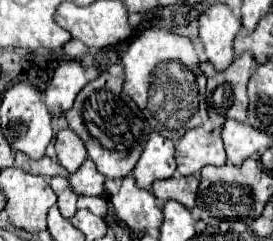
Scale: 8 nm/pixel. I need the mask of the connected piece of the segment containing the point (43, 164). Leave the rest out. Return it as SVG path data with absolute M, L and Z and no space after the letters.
M16 152L16 166L28 174L40 174L40 176L64 176L68 178L68 170L62 168L56 160L44 156L40 160L32 160L22 152Z

